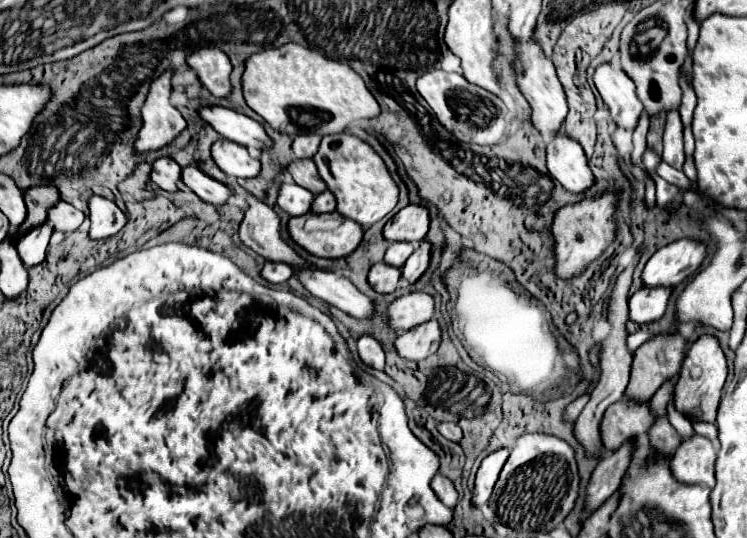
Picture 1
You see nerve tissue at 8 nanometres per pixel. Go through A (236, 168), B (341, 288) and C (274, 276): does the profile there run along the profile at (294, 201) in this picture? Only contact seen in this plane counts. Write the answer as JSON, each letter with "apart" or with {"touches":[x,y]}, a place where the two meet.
{"A":"apart","B":"apart","C":"apart"}

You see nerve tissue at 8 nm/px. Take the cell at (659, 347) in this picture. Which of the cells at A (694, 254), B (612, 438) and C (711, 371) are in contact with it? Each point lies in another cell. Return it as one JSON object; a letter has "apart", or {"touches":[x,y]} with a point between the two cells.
{"A":"apart","B":{"touches":[634,402]},"C":{"touches":[681,361]}}

